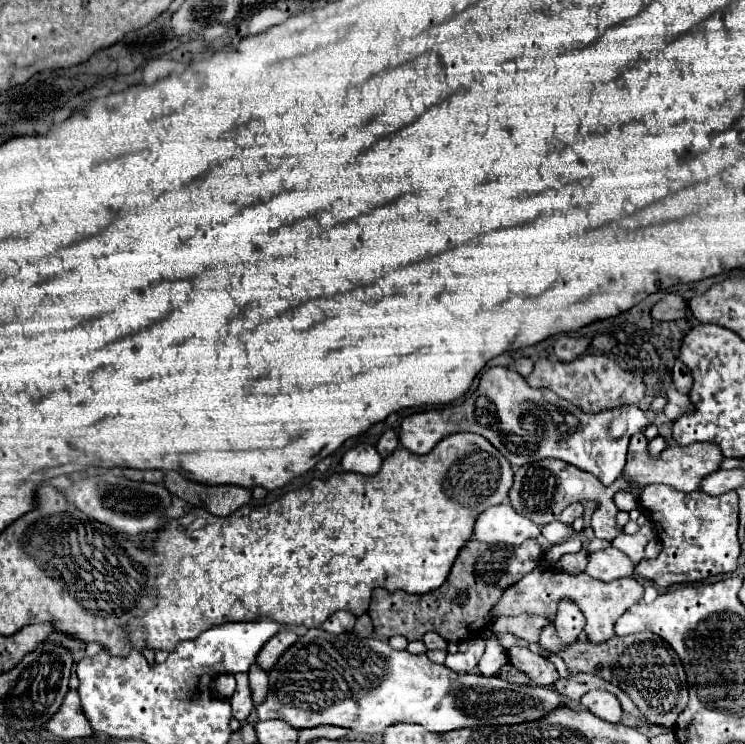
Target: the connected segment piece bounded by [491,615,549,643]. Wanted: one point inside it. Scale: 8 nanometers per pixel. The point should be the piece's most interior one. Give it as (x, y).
(526, 626)

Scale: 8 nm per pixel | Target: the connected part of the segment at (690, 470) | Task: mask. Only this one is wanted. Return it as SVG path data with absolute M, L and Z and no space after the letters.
M637 433L631 437L631 443L629 443L629 451L627 451L627 465L625 465L625 475L635 479L639 485L649 485L649 483L665 483L673 489L679 489L679 491L695 491L701 487L701 481L719 471L721 467L721 461L723 461L723 453L721 449L717 449L717 445L709 445L709 443L697 443L697 445L687 445L687 447L681 447L681 445L671 445L667 447L657 459L649 457L649 451L647 451L647 439L643 433Z

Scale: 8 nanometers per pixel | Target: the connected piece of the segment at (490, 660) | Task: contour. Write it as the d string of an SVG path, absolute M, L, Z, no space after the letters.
M499 643L497 645L487 645L477 669L479 669L481 675L495 675L507 661L509 661L507 651Z

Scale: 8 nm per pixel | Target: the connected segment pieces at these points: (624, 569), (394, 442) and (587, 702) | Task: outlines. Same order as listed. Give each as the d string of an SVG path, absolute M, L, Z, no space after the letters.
M613 547L593 553L585 569L585 573L589 573L599 581L615 581L621 577L629 577L633 575L633 571L635 571L635 565L631 563L631 559L623 551Z
M385 431L383 435L381 435L381 439L375 443L375 449L377 449L377 453L381 453L381 457L387 457L389 453L393 453L395 449L399 447L399 439L397 439L397 433L395 431Z
M589 691L581 697L581 705L603 721L619 723L621 719L621 705L617 697L609 691Z

